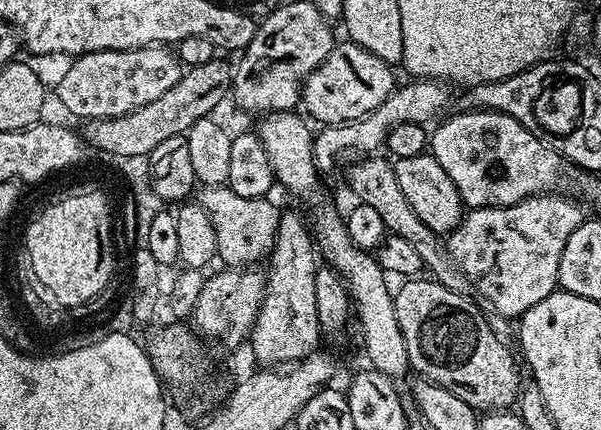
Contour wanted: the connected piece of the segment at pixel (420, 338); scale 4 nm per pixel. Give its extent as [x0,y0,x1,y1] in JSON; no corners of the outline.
[394,280,523,412]

